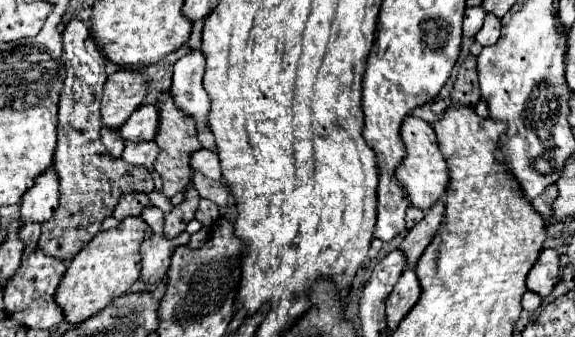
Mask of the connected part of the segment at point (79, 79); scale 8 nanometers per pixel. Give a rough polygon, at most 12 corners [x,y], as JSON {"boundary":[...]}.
{"boundary":[[82,20],[62,40],[66,80],[52,162],[60,204],[38,250],[66,262],[148,170],[110,158],[98,98],[106,62]]}

